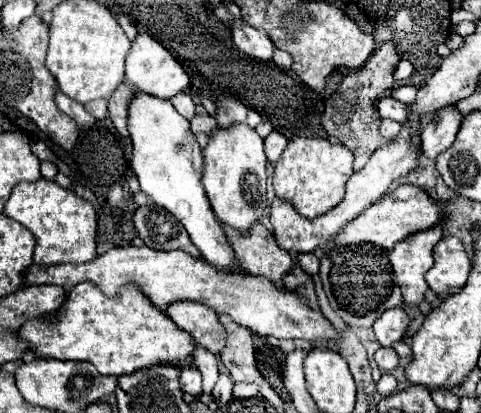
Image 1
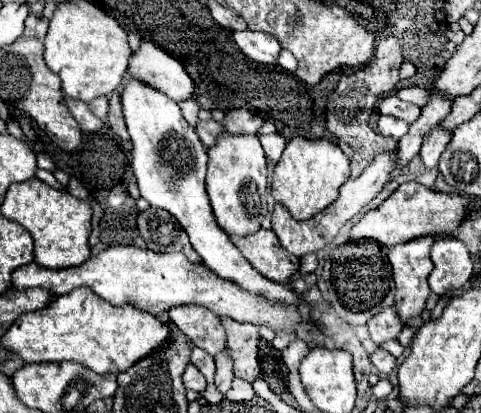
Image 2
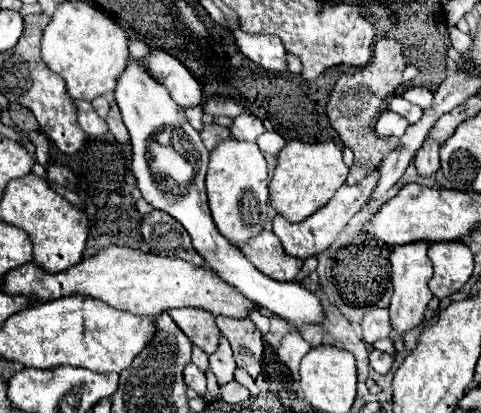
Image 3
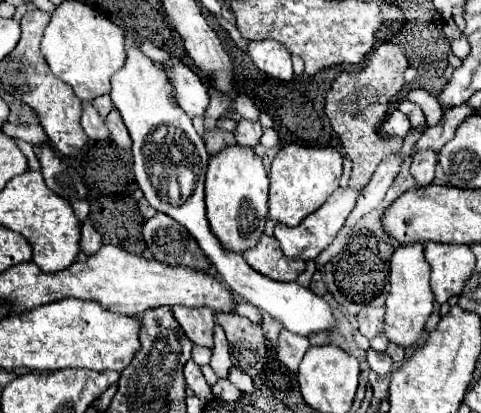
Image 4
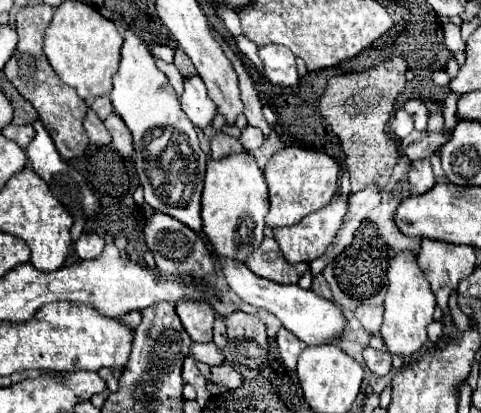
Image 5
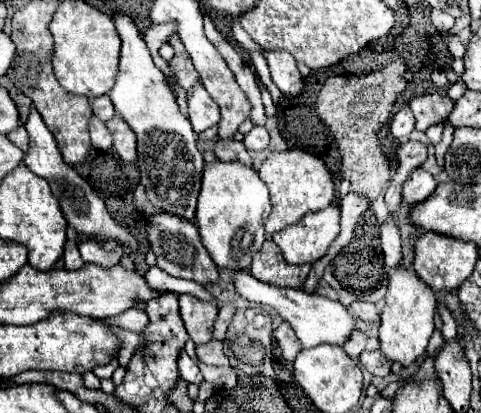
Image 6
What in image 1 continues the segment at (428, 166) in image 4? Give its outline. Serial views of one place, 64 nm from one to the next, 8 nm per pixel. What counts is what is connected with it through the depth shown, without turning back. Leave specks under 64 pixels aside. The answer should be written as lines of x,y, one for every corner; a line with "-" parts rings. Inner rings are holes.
446,106
436,122
428,124
428,128
424,128
422,132
422,152
426,158
436,160
440,152
444,152
456,138
456,132
462,124
460,114
456,112
454,106

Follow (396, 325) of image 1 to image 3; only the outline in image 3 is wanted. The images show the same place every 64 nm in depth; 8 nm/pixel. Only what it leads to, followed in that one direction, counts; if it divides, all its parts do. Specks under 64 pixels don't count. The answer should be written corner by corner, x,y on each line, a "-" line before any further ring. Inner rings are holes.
373,306
364,316
361,322
363,338
368,344
372,344
378,338
388,338
392,328
388,320
388,308

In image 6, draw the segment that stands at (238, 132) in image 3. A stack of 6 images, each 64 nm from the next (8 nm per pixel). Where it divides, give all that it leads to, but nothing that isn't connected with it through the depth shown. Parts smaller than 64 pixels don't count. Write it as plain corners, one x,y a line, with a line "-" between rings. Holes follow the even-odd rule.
254,126
246,136
244,136
244,146
248,150
254,150
254,152
260,152
260,150
266,150
270,144
270,134
266,132
266,128
262,126

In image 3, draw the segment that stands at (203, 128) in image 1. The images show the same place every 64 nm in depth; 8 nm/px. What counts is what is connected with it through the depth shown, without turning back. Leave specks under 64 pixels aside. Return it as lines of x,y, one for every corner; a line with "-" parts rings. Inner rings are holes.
218,124
204,126
204,130
200,132
200,136
202,136
204,146
206,146
208,150
214,150
220,142
224,142
224,140
230,140
230,138
232,138
230,130
228,130
228,128
222,128
222,126
218,126

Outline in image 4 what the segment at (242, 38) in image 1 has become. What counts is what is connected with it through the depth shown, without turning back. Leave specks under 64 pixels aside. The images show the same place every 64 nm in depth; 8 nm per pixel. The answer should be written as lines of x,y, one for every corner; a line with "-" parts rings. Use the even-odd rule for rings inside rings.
276,40
250,42
248,56
270,78
280,80
280,82
292,82
294,80
292,56
280,42
276,42

